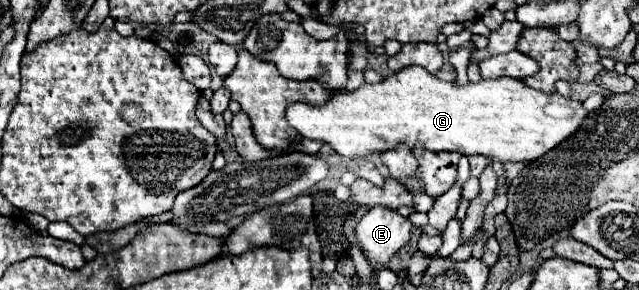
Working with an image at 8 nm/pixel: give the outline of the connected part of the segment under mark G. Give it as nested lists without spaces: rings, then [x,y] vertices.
[[[403,67],[401,71],[391,73],[379,83],[365,83],[355,91],[333,93],[331,99],[323,105],[293,103],[285,111],[291,127],[305,139],[315,139],[331,145],[343,157],[369,157],[383,153],[387,149],[407,145],[423,147],[429,151],[457,151],[461,155],[485,155],[495,157],[501,163],[505,161],[535,161],[545,155],[549,149],[565,141],[571,133],[577,131],[581,121],[587,117],[587,111],[579,101],[561,97],[559,93],[543,93],[523,85],[513,77],[501,79],[481,79],[479,83],[457,85],[455,81],[445,81],[435,75],[429,75],[423,67]]]

